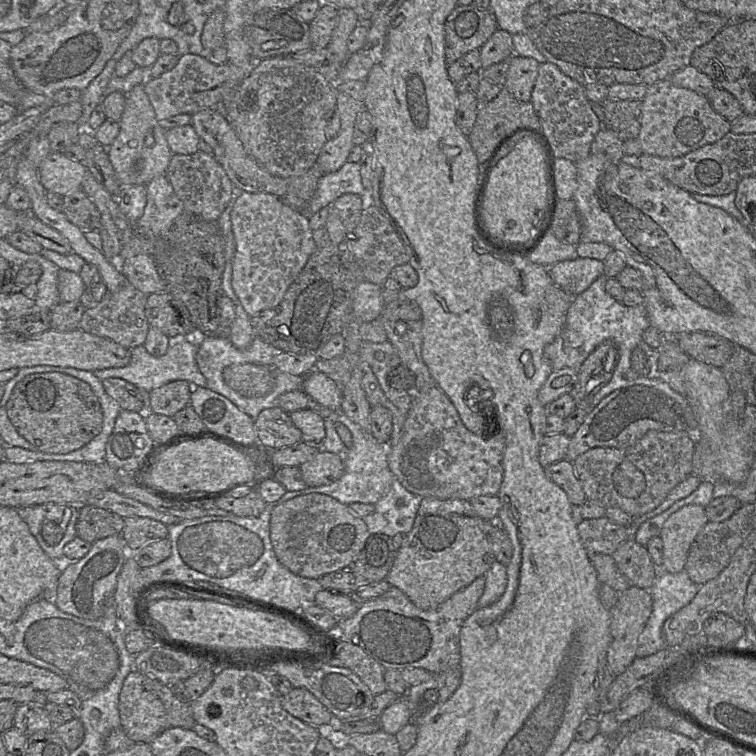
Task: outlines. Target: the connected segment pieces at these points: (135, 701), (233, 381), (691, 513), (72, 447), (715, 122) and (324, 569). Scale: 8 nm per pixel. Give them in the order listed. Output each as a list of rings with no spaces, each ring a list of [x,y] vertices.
[[[133,669],[125,678],[118,701],[121,728],[135,743],[150,743],[169,728],[192,730],[196,724],[189,701],[178,697],[170,686]]]
[[[245,363],[226,367],[222,373],[225,384],[246,398],[265,396],[276,384],[273,366]]]
[[[698,504],[685,505],[668,517],[659,534],[663,542],[661,571],[679,573],[684,569],[689,548],[698,532],[707,522],[705,507]]]
[[[58,372],[26,376],[14,387],[5,405],[6,413],[17,433],[26,439],[33,451],[46,454],[68,454],[88,444],[102,430],[102,410],[90,386],[70,375]]]
[[[669,79],[647,87],[641,101],[641,128],[637,140],[643,154],[661,158],[684,156],[706,144],[724,137],[731,129],[731,122],[719,115],[706,96],[674,86]]]
[[[329,495],[297,496],[276,505],[271,513],[270,539],[278,561],[304,578],[318,580],[348,566],[360,553],[369,535],[363,518]]]

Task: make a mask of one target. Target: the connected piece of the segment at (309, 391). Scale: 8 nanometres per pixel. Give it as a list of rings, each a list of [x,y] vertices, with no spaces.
[[[316,370],[304,377],[301,390],[321,405],[334,411],[340,411],[343,400],[342,387],[326,374]]]

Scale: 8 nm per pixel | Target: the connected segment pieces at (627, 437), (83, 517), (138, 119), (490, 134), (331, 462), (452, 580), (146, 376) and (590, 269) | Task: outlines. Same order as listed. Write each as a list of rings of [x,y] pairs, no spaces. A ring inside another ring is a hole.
[[[635,384],[613,391],[587,414],[576,433],[570,437],[565,459],[573,462],[579,455],[596,447],[629,447],[650,430],[688,430],[680,406],[672,398],[650,386]]]
[[[89,504],[79,505],[76,536],[92,544],[109,536],[121,535],[124,520],[118,514],[102,508]]]
[[[136,85],[125,98],[119,134],[107,148],[107,154],[122,186],[147,185],[155,177],[165,175],[173,154],[165,138],[166,131],[156,119],[154,109],[144,92],[144,85]]]
[[[504,87],[495,99],[485,104],[479,103],[477,118],[468,140],[475,152],[480,167],[483,167],[497,146],[513,133],[528,129],[540,131],[540,121],[531,102],[521,102],[515,99]]]
[[[320,449],[312,459],[299,466],[299,469],[308,487],[329,485],[344,473],[343,455]]]
[[[435,497],[422,498],[413,528],[406,535],[402,543],[402,546],[398,549],[397,556],[395,558],[393,566],[390,572],[388,573],[388,575],[386,576],[385,580],[391,586],[394,586],[400,589],[417,608],[421,610],[426,610],[426,611],[437,608],[441,603],[446,601],[454,593],[464,588],[465,586],[469,585],[476,578],[483,576],[487,572],[487,570],[491,567],[492,563],[496,561],[495,556],[491,549],[491,545],[488,541],[488,534],[492,528],[492,523],[497,523],[497,522],[490,522],[490,521],[486,521],[480,518],[476,514],[474,508],[472,507],[469,501],[461,500],[461,499],[441,500]]]
[[[193,337],[171,339],[167,352],[161,357],[151,356],[144,345],[140,345],[131,350],[131,359],[128,365],[96,370],[93,373],[101,381],[108,378],[120,378],[147,392],[177,380],[187,381],[193,387],[206,387],[206,378],[200,372],[196,362],[197,350],[198,337],[197,339]]]
[[[578,257],[552,265],[549,267],[549,273],[556,285],[569,295],[577,296],[604,274],[604,262]]]

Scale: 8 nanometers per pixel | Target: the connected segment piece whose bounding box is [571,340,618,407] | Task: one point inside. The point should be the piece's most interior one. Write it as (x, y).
(597, 369)

